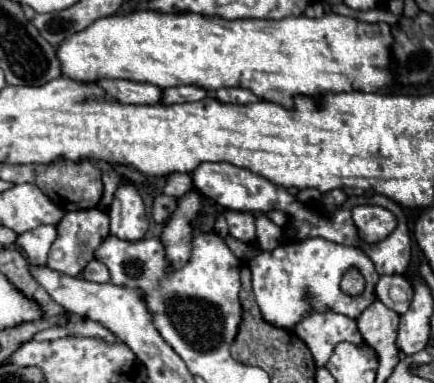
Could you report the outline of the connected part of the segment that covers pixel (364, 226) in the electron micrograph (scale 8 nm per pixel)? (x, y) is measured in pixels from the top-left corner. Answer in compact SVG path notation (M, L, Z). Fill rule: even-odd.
M356 206L352 218L364 242L378 242L396 228L394 214L380 206Z

